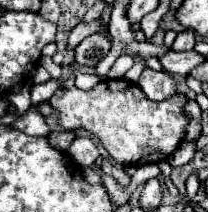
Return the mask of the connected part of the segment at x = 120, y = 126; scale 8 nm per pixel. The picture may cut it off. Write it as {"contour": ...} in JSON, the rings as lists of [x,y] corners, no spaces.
{"contour":[[[104,79],[94,89],[58,89],[50,105],[58,111],[64,129],[84,129],[100,139],[110,157],[120,165],[146,165],[168,159],[186,135],[188,117],[182,113],[184,95],[172,95],[160,103],[150,101],[142,89],[126,79]]]}

